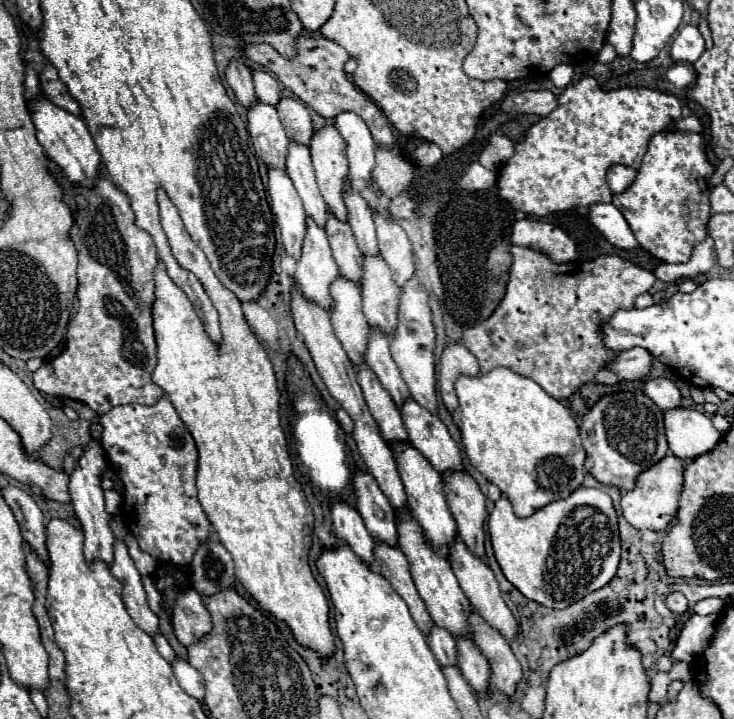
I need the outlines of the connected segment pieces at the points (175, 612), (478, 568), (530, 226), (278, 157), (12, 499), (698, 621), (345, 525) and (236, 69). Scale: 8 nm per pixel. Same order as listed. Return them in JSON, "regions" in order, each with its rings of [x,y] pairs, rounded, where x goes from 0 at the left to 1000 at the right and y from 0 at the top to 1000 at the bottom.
{"regions":[[[[251,821],[243,826],[234,843],[234,871],[245,896],[259,898],[275,882],[286,879],[286,854],[275,840],[275,829],[267,821]]],[[[621,748],[621,751],[613,757],[610,782],[613,782],[613,787],[616,787],[616,793],[619,793],[619,798],[621,798],[624,809],[627,809],[627,818],[632,821],[635,832],[638,832],[640,840],[646,843],[646,848],[654,851],[654,857],[657,857],[668,871],[673,871],[676,876],[681,876],[689,890],[700,890],[706,871],[703,871],[703,862],[700,862],[698,851],[692,848],[689,837],[687,837],[684,829],[681,829],[681,818],[678,818],[678,809],[676,809],[673,796],[668,793],[668,787],[665,787],[657,776],[651,776],[649,771],[643,771],[643,768],[638,765],[638,759],[635,759],[627,748]]],[[[711,306],[698,314],[695,334],[706,342],[733,345],[741,353],[749,353],[755,364],[782,364],[787,359],[785,337],[763,317],[749,309],[736,306]]],[[[349,142],[338,150],[335,161],[349,217],[357,220],[365,231],[387,234],[392,189],[387,184],[376,150],[360,142]]],[[[22,676],[5,679],[3,687],[5,687],[8,701],[16,707],[16,712],[19,712],[19,718],[22,718],[22,723],[27,729],[27,737],[30,737],[33,751],[63,782],[63,759],[60,759],[63,734],[60,734],[60,715],[49,704],[46,693],[38,684],[33,684],[33,682],[22,679]]],[[[975,854],[940,857],[940,862],[932,868],[932,873],[918,896],[916,915],[932,918],[932,921],[946,921],[946,915],[951,915],[951,910],[956,910],[956,904],[962,904],[962,898],[967,896],[975,865],[978,865]]],[[[458,695],[452,698],[452,729],[455,729],[455,743],[471,754],[488,776],[493,776],[496,782],[507,782],[510,771],[510,748],[504,745],[504,740],[496,732],[493,718],[488,715],[485,707],[480,707],[474,698],[469,695]]],[[[313,83],[311,95],[308,95],[308,114],[313,117],[313,122],[319,125],[322,136],[338,150],[341,142],[349,142],[349,131],[346,131],[346,117],[343,117],[343,103],[341,95],[327,86],[327,83]]]]}

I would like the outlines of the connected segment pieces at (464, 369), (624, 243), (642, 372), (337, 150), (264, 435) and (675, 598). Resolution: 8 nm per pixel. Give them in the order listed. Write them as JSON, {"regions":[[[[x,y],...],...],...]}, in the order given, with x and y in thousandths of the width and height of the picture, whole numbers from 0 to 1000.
{"regions":[[[[610,478],[597,515],[597,545],[613,576],[624,570],[624,554],[619,534],[627,523],[651,523],[651,503],[629,478]]],[[[807,284],[801,306],[831,339],[861,350],[872,348],[856,309],[837,284]]],[[[858,484],[842,492],[842,501],[831,509],[847,529],[872,529],[888,515],[888,492],[877,484]]],[[[447,170],[422,195],[422,217],[431,236],[433,261],[447,284],[447,289],[466,306],[471,306],[471,287],[466,270],[474,259],[474,223],[471,197],[460,178]]],[[[215,261],[215,287],[234,356],[275,392],[300,437],[302,456],[302,476],[294,478],[278,462],[278,451],[253,406],[234,392],[223,364],[215,362],[207,423],[215,506],[207,529],[226,545],[267,615],[270,695],[300,754],[316,771],[322,807],[330,809],[335,823],[379,862],[392,865],[411,898],[422,898],[436,910],[452,910],[455,890],[447,868],[447,837],[420,787],[428,718],[420,712],[414,720],[406,720],[392,701],[392,684],[406,679],[406,670],[390,626],[390,606],[381,595],[381,548],[371,503],[341,459],[327,417],[294,387],[281,353],[253,323],[223,261]]],[[[918,823],[907,832],[907,843],[918,851],[918,854],[929,854],[937,848],[937,834],[926,826],[926,823]]]]}

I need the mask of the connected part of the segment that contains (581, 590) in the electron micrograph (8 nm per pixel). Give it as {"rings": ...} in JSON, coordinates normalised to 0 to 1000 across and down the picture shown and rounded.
{"rings":[[[790,676],[774,693],[749,698],[747,704],[730,709],[719,720],[703,720],[695,695],[684,690],[676,698],[673,709],[668,712],[663,730],[673,773],[689,807],[698,815],[703,815],[719,834],[728,834],[744,846],[771,846],[793,834],[798,826],[823,818],[839,801],[847,771],[847,757],[842,745],[842,720],[834,704],[834,693],[820,682]]]}

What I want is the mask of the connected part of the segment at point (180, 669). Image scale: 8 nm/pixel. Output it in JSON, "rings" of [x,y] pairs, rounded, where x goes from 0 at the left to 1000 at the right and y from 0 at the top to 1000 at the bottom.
{"rings":[[[237,915],[234,929],[237,929],[237,940],[240,940],[243,951],[248,954],[248,960],[275,976],[278,974],[278,943],[275,943],[275,937],[248,915]]]}

